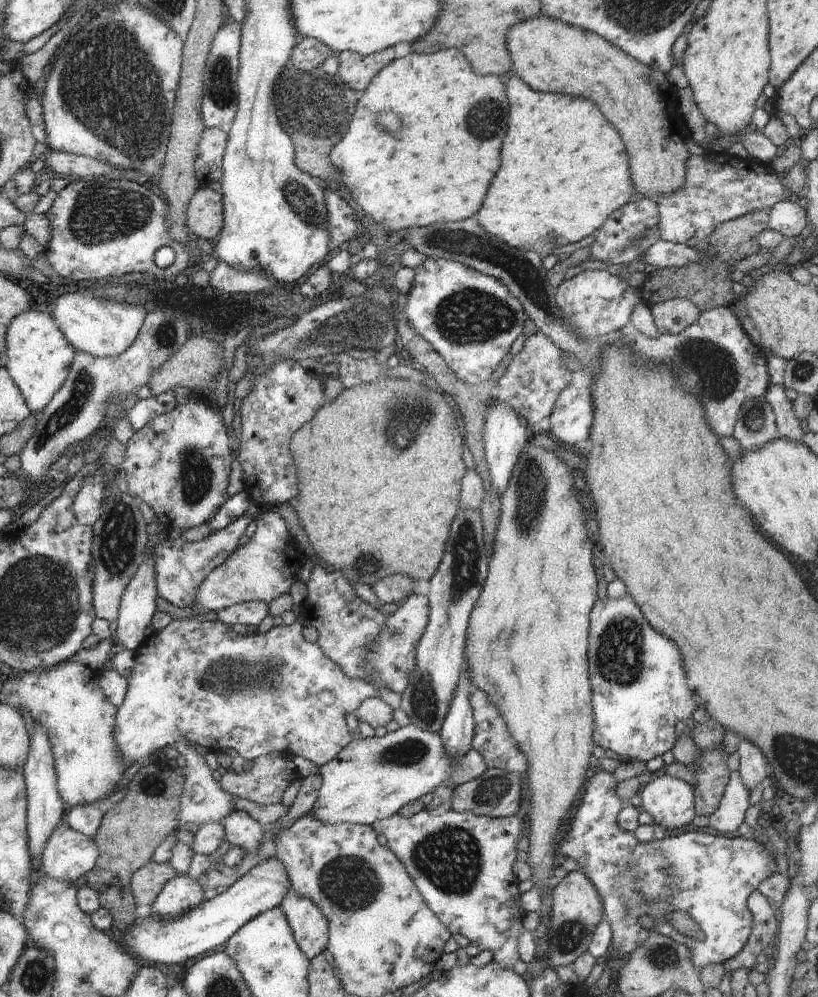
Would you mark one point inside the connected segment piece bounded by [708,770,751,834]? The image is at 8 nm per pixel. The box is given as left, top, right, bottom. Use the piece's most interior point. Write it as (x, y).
(731, 812)

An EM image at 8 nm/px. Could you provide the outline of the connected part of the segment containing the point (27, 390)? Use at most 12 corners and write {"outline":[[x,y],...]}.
{"outline":[[47,312],[9,324],[4,367],[38,416],[76,349]]}

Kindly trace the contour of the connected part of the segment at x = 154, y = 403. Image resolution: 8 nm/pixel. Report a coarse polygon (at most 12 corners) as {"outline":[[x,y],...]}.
{"outline":[[172,391],[144,394],[127,412],[133,431],[177,404]]}

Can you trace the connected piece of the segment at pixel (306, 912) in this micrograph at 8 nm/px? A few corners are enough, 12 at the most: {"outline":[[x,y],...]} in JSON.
{"outline":[[291,886],[279,907],[309,961],[326,950],[328,923]]}

